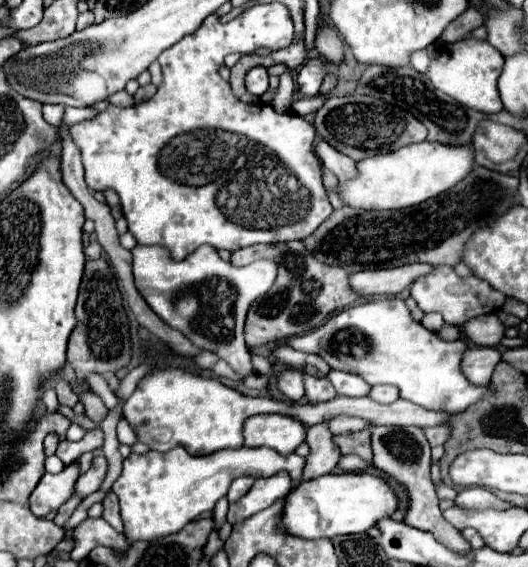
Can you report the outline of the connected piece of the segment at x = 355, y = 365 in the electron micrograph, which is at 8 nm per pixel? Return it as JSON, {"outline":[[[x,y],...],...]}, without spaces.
{"outline":[[[385,298],[341,310],[331,316],[321,328],[293,336],[285,342],[293,350],[319,354],[331,368],[361,376],[371,386],[393,384],[399,388],[403,400],[415,402],[429,410],[463,412],[471,404],[485,398],[485,388],[471,384],[459,370],[459,358],[465,350],[465,340],[445,342],[433,332],[413,320],[409,308],[401,298]]]}

